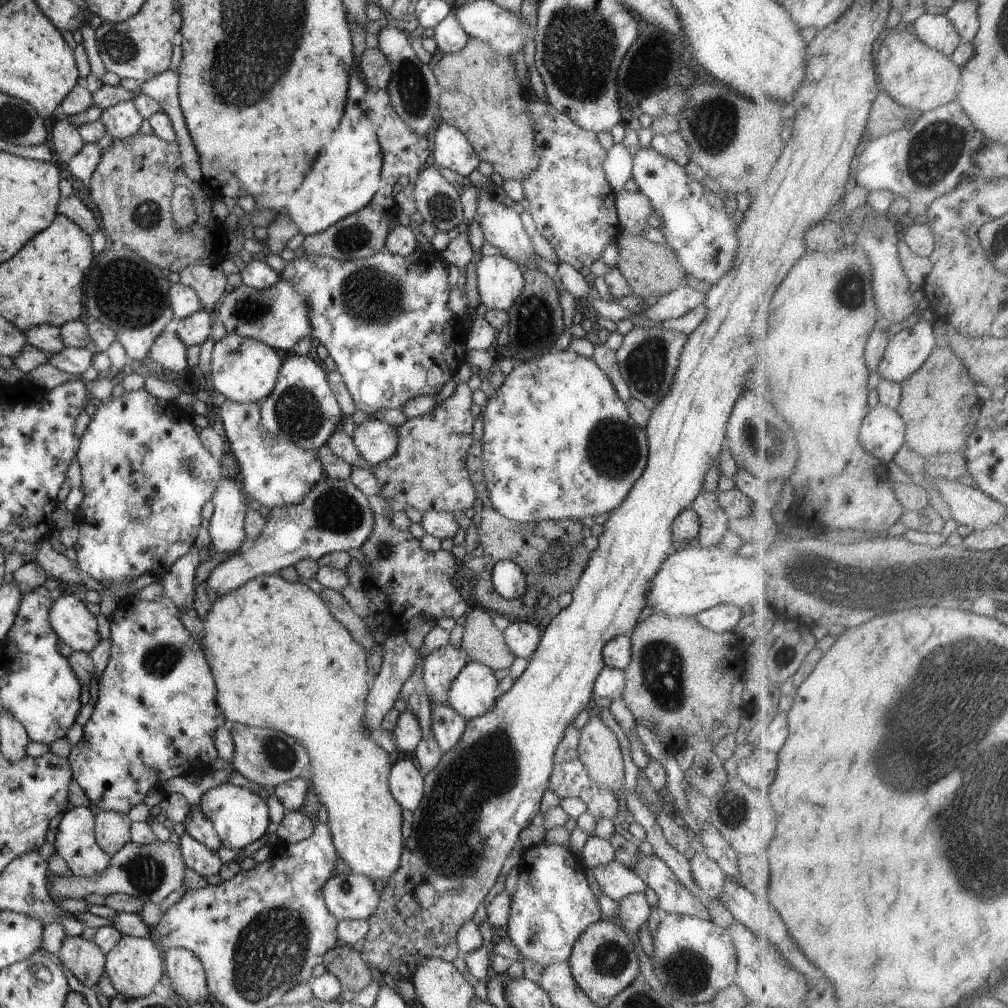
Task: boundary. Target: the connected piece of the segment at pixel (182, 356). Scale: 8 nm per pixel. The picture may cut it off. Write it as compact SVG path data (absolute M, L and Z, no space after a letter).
M162 331L150 347L148 361L157 362L166 370L180 372L187 368L187 346L176 333Z

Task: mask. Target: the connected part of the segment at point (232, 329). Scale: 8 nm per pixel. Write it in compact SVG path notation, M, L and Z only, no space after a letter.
M279 278L274 286L261 291L246 285L238 286L222 300L217 320L220 320L226 332L263 342L283 356L289 355L292 347L302 337L312 339L305 297L301 297L294 287L282 278Z

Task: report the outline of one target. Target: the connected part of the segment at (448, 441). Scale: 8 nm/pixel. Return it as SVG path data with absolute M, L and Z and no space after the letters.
M466 383L459 384L456 385L452 396L439 402L423 415L406 419L405 423L400 426L398 444L394 454L370 469L381 486L379 495L387 500L392 511L407 513L409 509L416 508L422 512L437 510L456 515L478 505L476 489L474 483L469 479L466 464L469 448L473 445L472 425L476 420L476 416L470 412L472 403L470 386Z

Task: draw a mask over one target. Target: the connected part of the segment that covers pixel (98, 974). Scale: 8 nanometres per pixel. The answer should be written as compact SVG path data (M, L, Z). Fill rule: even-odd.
M80 936L65 937L61 947L56 954L59 959L64 962L66 968L72 972L84 986L98 989L97 982L104 974L105 952L94 941L89 941Z

